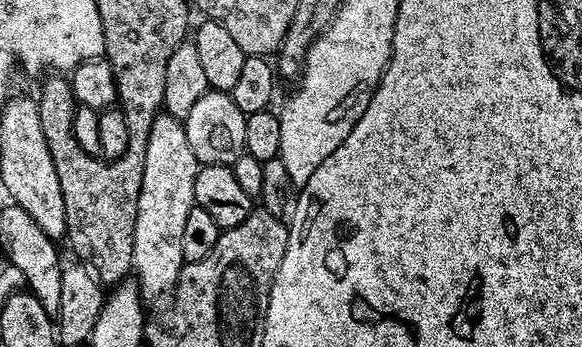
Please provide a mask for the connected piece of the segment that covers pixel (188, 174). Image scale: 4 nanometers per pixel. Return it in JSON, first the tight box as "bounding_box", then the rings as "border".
{"bounding_box":[131,112,200,304],"border":[[[160,112],[153,120],[149,144],[145,148],[145,172],[141,176],[133,236],[131,265],[144,303],[151,304],[163,297],[166,299],[175,289],[184,264],[181,236],[185,219],[195,205],[193,184],[200,165],[193,156],[193,148],[189,148],[189,136],[185,136],[183,122],[169,113]]]}

